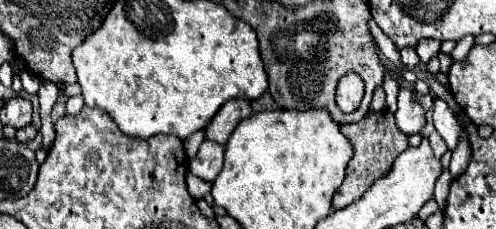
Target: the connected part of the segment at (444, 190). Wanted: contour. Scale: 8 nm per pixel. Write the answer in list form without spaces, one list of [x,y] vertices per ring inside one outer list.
[[[445,169],[443,173],[438,177],[435,183],[434,195],[435,201],[438,204],[440,210],[444,210],[449,194],[450,184],[453,180],[449,169]]]

